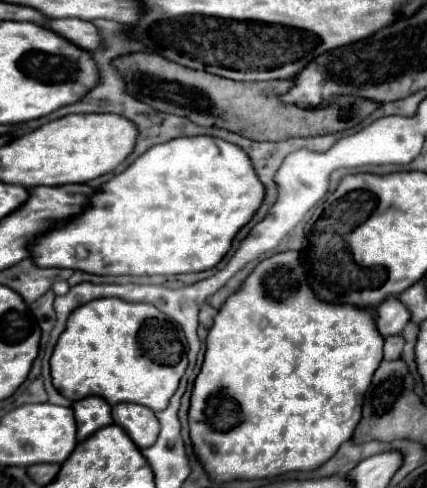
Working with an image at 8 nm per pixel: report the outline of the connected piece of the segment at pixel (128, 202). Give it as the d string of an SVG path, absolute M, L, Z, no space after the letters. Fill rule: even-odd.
M215 136L175 138L149 148L125 172L109 180L85 212L57 230L37 238L31 246L31 258L41 268L77 268L91 274L185 274L215 268L229 252L237 232L253 218L265 198L265 186L257 180L249 156L243 148ZM77 246L87 248L87 258L77 258Z

